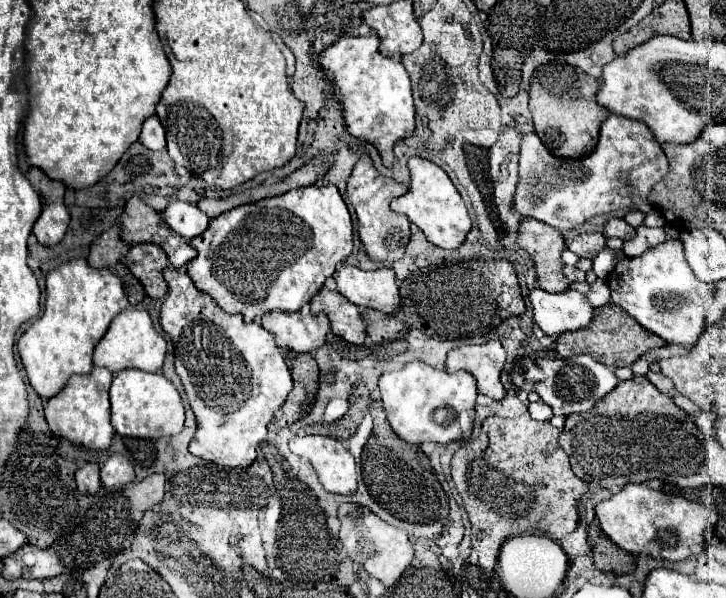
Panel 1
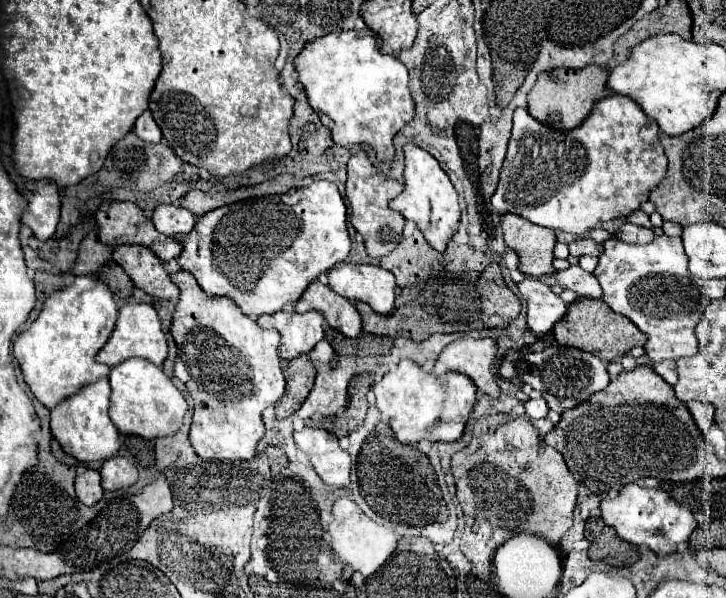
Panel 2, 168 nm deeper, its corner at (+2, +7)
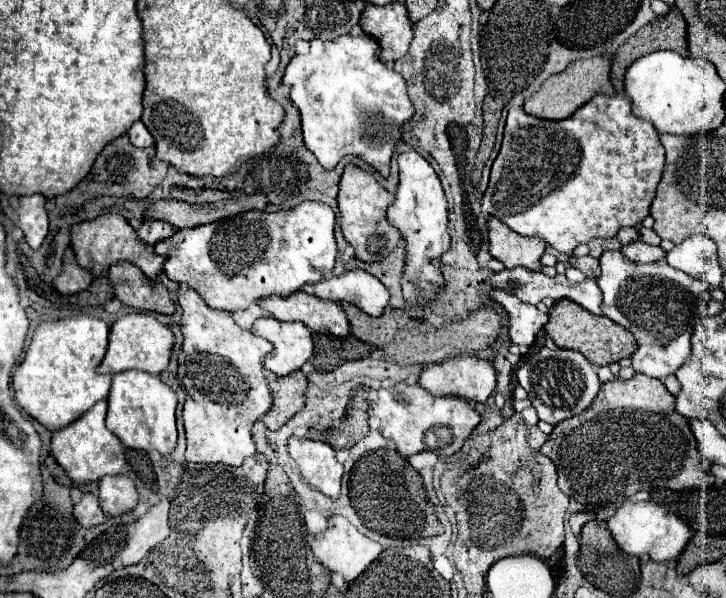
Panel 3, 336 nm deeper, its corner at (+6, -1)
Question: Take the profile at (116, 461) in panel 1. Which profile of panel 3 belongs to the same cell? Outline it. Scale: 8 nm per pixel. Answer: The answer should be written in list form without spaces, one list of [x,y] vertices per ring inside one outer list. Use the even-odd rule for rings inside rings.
[[[108,475],[100,479],[98,489],[100,507],[108,515],[120,515],[124,511],[130,511],[138,503],[136,485],[128,475]]]

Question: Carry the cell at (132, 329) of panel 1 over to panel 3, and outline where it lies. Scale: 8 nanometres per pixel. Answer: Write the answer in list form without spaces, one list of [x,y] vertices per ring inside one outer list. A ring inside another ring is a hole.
[[[128,313],[110,327],[108,351],[104,361],[98,365],[98,373],[114,375],[120,371],[138,369],[138,371],[148,371],[152,375],[158,375],[168,367],[172,345],[174,345],[174,335],[166,325],[162,325],[152,315],[146,313]]]

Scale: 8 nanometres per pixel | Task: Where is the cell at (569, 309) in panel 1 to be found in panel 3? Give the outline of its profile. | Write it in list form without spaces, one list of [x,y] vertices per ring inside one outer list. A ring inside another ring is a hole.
[[[496,289],[492,299],[498,301],[510,315],[510,341],[516,345],[532,345],[538,331],[548,323],[548,313],[520,301],[514,293]]]

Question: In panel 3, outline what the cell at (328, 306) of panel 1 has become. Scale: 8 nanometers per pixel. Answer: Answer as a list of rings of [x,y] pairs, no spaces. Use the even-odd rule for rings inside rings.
[[[296,291],[286,299],[268,297],[260,303],[278,321],[300,321],[316,333],[328,333],[334,337],[346,337],[350,325],[344,309],[338,303]]]

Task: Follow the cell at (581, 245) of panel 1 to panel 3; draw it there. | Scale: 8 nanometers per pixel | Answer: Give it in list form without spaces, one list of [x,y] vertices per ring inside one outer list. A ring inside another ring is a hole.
[[[572,255],[572,257],[568,259],[568,265],[580,269],[580,271],[586,273],[586,277],[590,277],[590,279],[596,279],[596,277],[600,275],[600,263],[598,263],[598,259],[594,259],[594,257],[590,257],[590,255],[586,255],[586,257],[574,257],[574,255]]]

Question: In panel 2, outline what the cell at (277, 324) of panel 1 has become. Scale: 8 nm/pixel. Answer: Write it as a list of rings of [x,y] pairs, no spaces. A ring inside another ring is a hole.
[[[278,311],[272,315],[260,315],[256,323],[264,329],[276,329],[280,333],[282,341],[278,347],[278,355],[286,361],[308,353],[318,341],[324,339],[324,315],[316,311]]]

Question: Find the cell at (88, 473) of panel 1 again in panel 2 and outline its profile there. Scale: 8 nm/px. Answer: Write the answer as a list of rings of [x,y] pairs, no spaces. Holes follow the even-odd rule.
[[[94,469],[82,471],[76,477],[76,495],[84,505],[88,505],[88,507],[96,505],[104,495],[104,489],[100,485],[100,473]]]

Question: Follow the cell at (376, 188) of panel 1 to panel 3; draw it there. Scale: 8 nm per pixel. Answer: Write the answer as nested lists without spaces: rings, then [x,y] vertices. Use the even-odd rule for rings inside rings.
[[[354,163],[344,167],[340,179],[340,193],[338,193],[338,209],[342,217],[342,233],[346,241],[354,247],[356,257],[360,261],[372,263],[384,259],[396,247],[400,239],[400,231],[386,221],[386,209],[394,203],[394,193],[386,191],[372,173],[362,171]]]

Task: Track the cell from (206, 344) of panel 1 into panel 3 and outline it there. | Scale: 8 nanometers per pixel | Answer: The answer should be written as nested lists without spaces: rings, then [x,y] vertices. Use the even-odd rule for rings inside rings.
[[[190,287],[178,291],[178,303],[182,307],[180,331],[184,335],[182,349],[178,353],[178,379],[186,391],[186,403],[182,411],[186,427],[186,461],[192,463],[224,463],[240,467],[246,457],[256,453],[252,441],[252,425],[262,419],[272,407],[272,393],[268,389],[264,357],[272,351],[272,343],[256,337],[252,331],[240,329],[228,311],[214,311],[204,303],[204,299]]]

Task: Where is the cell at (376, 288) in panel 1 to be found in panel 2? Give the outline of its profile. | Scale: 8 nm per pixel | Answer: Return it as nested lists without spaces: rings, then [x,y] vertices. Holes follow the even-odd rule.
[[[342,263],[328,271],[328,287],[350,301],[364,301],[376,313],[390,313],[396,299],[392,273],[376,265]]]

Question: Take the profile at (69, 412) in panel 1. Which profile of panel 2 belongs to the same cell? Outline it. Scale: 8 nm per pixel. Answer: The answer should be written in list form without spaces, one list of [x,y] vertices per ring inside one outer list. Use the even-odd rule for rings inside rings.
[[[100,379],[98,383],[84,387],[78,395],[62,401],[52,409],[50,431],[62,445],[64,453],[76,457],[82,463],[106,461],[118,455],[120,433],[108,417],[108,401],[110,401],[110,383],[108,379]]]

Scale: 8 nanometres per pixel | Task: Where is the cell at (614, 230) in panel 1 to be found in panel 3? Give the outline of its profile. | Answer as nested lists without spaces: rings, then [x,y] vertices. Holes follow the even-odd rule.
[[[642,241],[622,245],[622,253],[636,263],[652,263],[652,261],[658,261],[660,257],[664,257],[662,247],[652,247],[652,245],[646,245]]]

